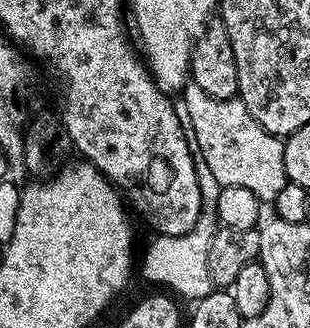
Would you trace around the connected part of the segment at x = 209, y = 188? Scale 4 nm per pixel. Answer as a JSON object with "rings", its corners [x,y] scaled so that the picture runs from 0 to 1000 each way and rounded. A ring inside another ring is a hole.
{"rings":[[[584,305],[568,308],[561,320],[571,366],[584,381],[584,396],[594,399],[597,427],[610,442],[610,463],[623,476],[626,518],[635,521],[635,561],[645,570],[652,598],[655,640],[648,655],[639,659],[635,677],[626,683],[623,701],[603,704],[590,716],[503,716],[497,723],[500,732],[484,744],[461,787],[461,835],[481,857],[500,866],[519,866],[545,878],[539,881],[542,887],[555,893],[571,890],[610,912],[610,921],[626,921],[652,905],[668,905],[690,881],[690,866],[684,851],[674,848],[671,829],[671,762],[674,738],[706,692],[694,634],[716,570],[700,555],[700,546],[694,546],[655,482],[642,436],[635,436],[623,375],[600,326]]]}

